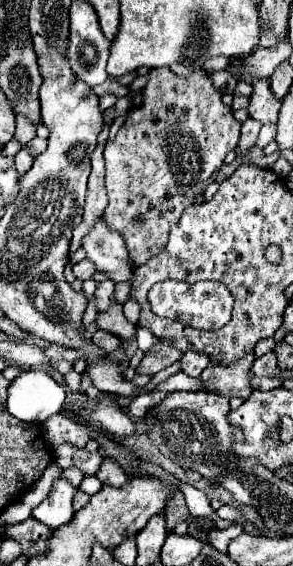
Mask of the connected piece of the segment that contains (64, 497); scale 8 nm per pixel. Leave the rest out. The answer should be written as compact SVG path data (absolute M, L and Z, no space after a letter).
M59 477L53 481L49 497L41 505L37 505L31 515L51 529L63 527L73 517L71 501L73 501L75 493L77 493L77 487L71 481L67 481L65 477Z

